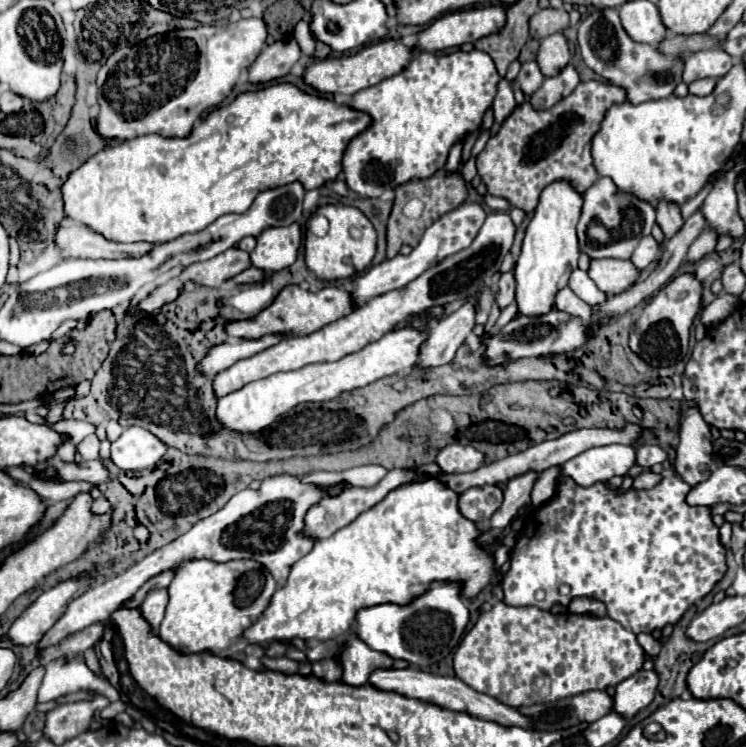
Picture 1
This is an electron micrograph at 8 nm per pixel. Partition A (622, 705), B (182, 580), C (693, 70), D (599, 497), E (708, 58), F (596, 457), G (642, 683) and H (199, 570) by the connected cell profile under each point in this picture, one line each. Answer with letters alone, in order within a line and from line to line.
A G
B H
C E
D
F

